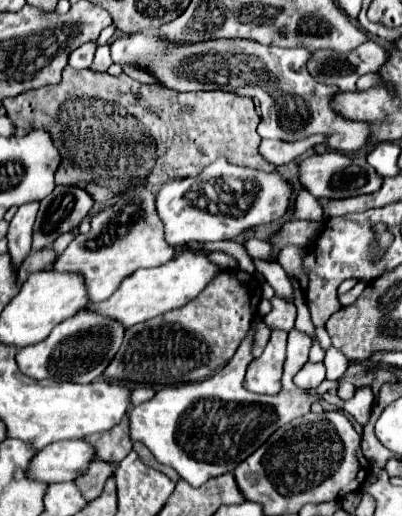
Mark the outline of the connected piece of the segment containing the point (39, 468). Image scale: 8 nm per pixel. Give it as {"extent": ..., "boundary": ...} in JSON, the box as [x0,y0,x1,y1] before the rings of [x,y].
{"extent":[30,440,96,484],"boundary":[[[66,440],[66,442],[54,442],[40,450],[34,456],[34,462],[30,464],[30,478],[38,478],[38,482],[54,484],[54,482],[72,482],[86,474],[88,464],[94,460],[96,450],[92,444],[84,440]]]}

